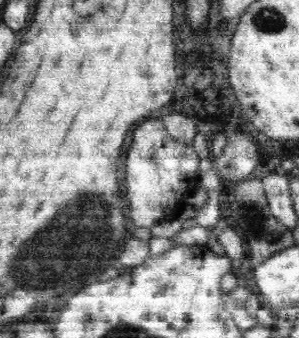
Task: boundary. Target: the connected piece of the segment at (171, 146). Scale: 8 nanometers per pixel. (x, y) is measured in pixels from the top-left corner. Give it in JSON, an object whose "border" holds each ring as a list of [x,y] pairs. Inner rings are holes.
{"border":[[[151,118],[134,130],[126,157],[126,197],[131,225],[152,229],[158,223],[174,221],[187,208],[187,196],[199,185],[201,157],[192,145],[175,141],[160,119]]]}

